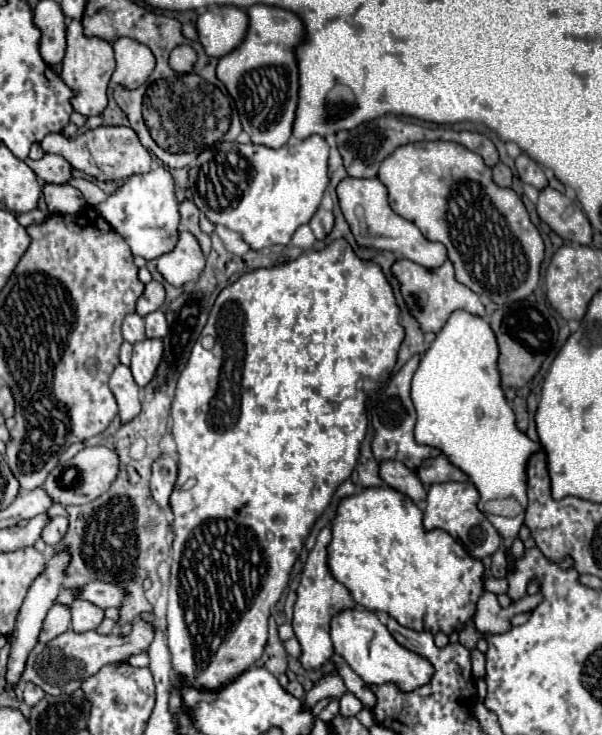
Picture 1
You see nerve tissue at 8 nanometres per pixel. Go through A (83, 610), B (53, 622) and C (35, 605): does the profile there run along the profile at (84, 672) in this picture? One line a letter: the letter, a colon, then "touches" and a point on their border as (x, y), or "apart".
A: touches (83, 631)
B: touches (54, 637)
C: touches (25, 662)

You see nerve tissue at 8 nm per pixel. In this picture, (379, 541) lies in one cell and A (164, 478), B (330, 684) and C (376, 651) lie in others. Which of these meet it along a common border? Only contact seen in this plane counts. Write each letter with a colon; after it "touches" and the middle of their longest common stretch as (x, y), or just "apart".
A: apart
B: apart
C: touches (366, 608)

